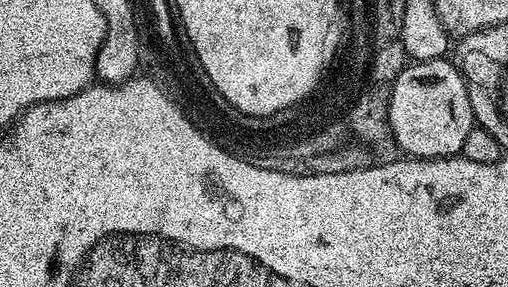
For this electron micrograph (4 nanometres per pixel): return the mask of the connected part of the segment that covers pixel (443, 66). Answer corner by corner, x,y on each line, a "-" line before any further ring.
444,57
424,63
412,62
391,84
391,118
408,156
429,159
458,156
465,145
465,137
469,137
477,125
467,82
458,66
449,60

